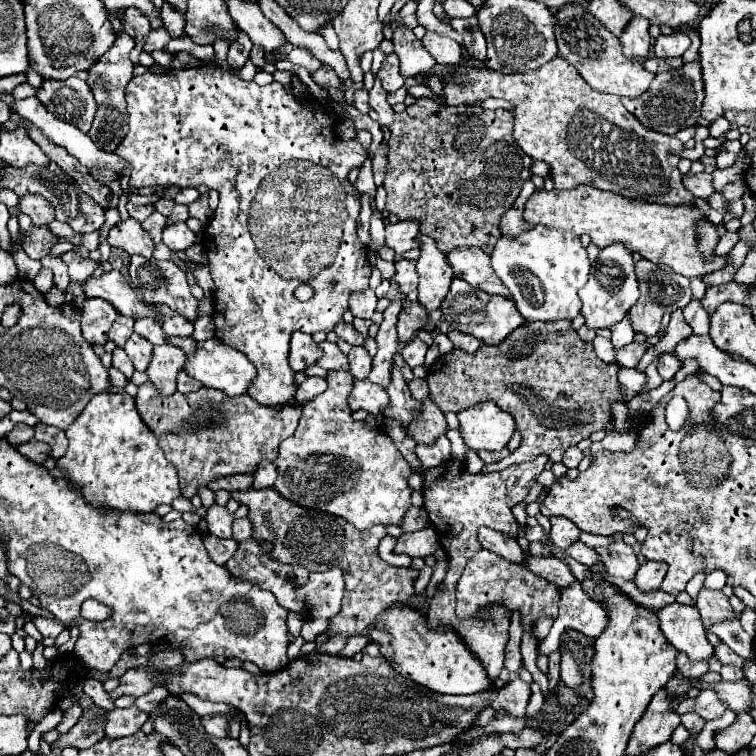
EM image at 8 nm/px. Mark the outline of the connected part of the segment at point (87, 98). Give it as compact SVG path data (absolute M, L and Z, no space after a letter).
M45 79L37 91L37 97L47 111L57 115L61 121L69 121L85 133L91 129L97 103L93 101L93 93L83 79Z

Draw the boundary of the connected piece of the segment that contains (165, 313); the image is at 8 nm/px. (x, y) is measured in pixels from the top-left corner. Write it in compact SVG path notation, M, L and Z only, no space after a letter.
M151 305L151 309L157 313L157 321L161 321L161 327L167 335L177 335L177 337L189 337L193 333L193 323L185 321L179 313L171 311L165 305Z

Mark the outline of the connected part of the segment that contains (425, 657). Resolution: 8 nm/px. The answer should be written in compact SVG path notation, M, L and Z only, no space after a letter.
M399 607L391 611L391 615L383 615L375 627L367 631L371 641L379 643L381 655L395 667L395 671L435 693L449 695L467 695L487 691L489 677L485 677L485 669L481 663L461 645L457 633L453 629L437 629L431 631L425 625L423 613L409 607Z

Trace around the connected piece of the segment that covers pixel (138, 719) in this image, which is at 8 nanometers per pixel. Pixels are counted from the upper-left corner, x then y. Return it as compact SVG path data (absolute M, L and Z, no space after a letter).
M127 707L127 709L113 709L105 715L105 737L111 739L119 739L119 737L127 737L133 735L141 729L141 725L149 719L147 713L143 713L141 709Z

